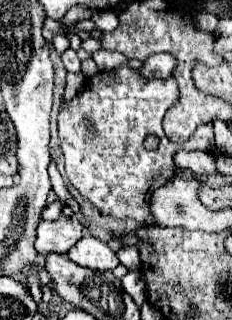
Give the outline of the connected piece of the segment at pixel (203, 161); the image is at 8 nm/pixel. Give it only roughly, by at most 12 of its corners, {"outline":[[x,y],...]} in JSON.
{"outline":[[177,151],[175,165],[195,173],[215,173],[207,151]]}

